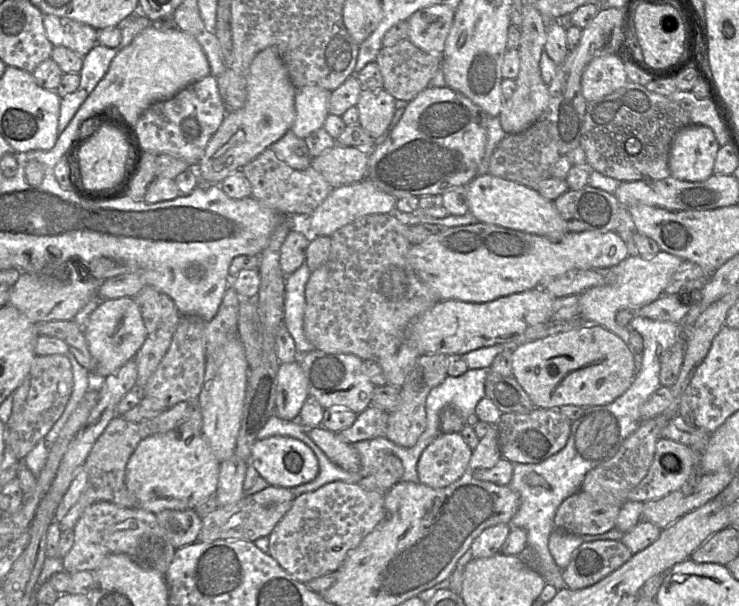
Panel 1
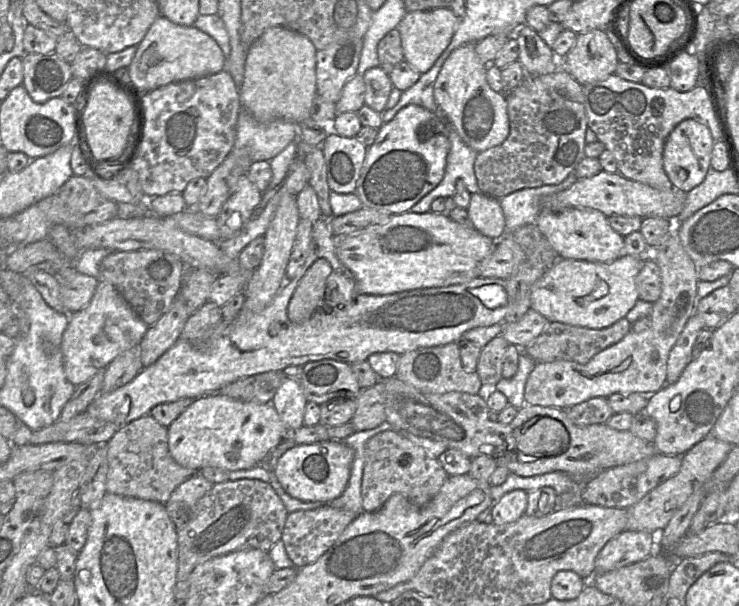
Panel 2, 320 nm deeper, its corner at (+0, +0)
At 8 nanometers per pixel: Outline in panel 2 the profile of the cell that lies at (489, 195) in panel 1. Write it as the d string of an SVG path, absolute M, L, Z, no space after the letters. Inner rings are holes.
M568 208L559 212L542 210L535 224L559 258L589 262L611 262L624 253L624 237L613 230L602 212L591 208Z

